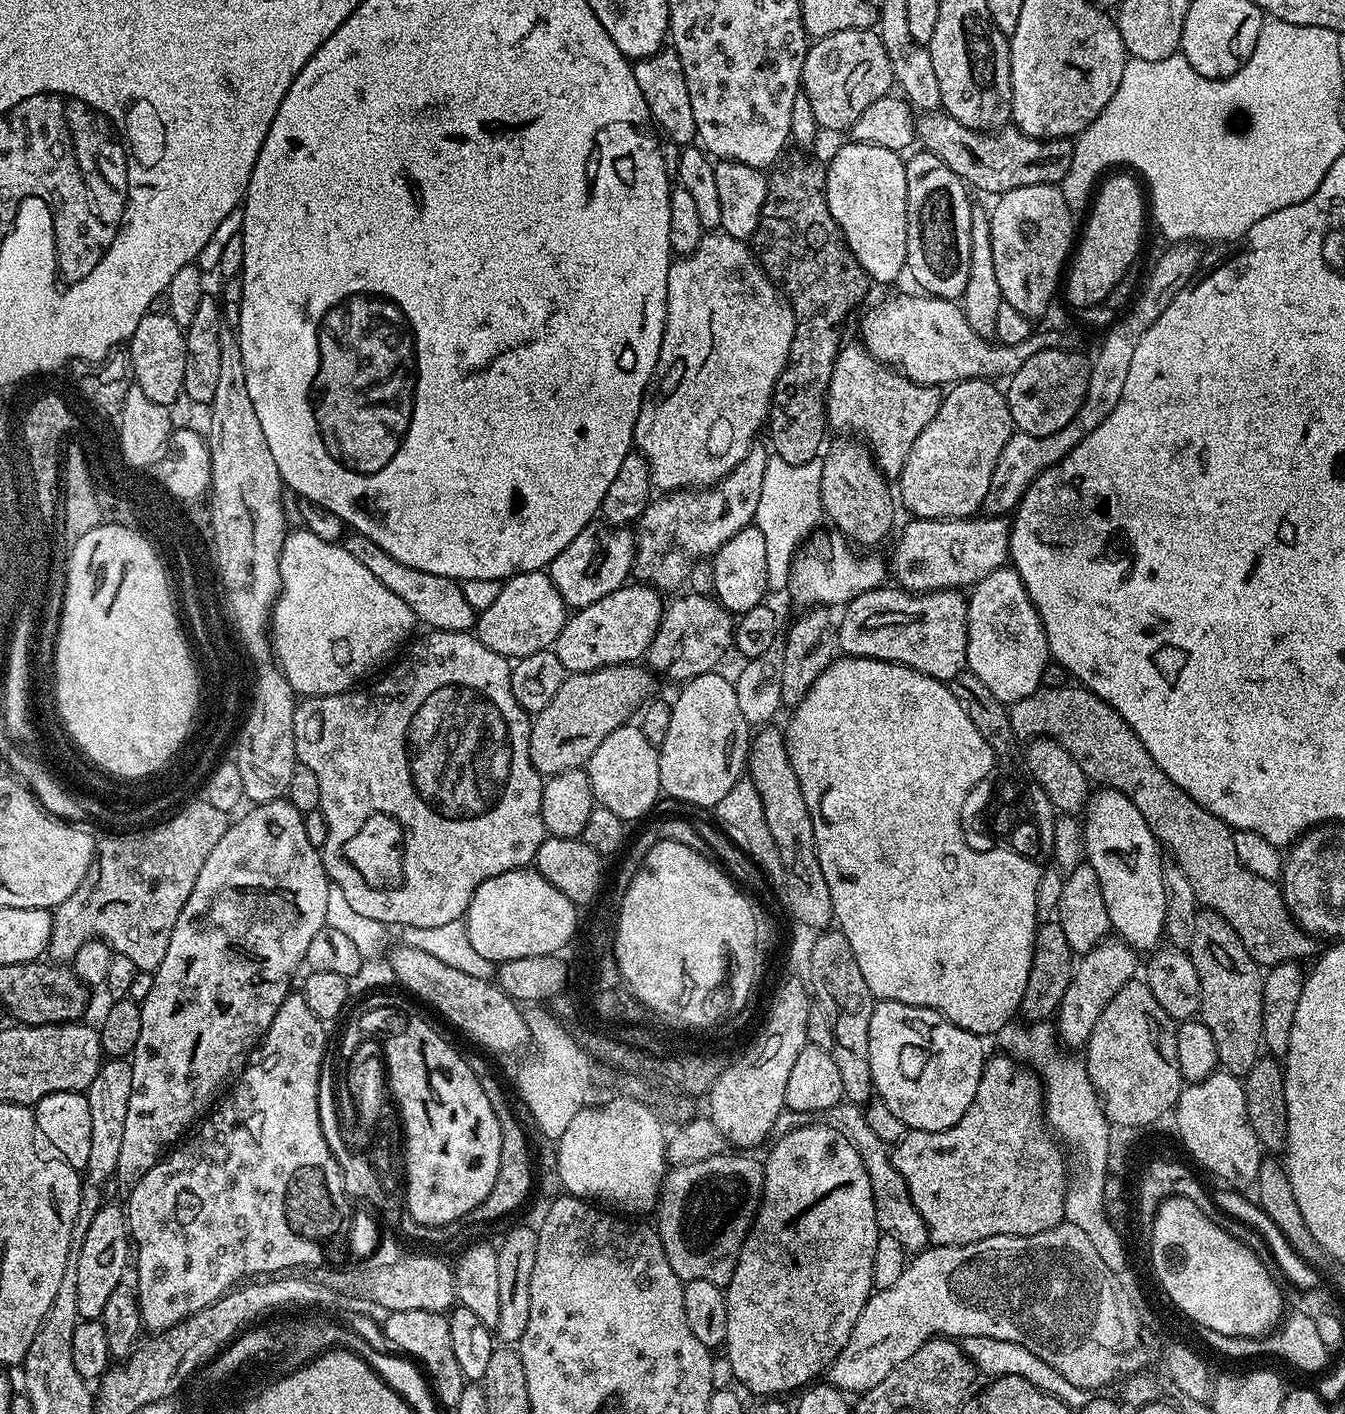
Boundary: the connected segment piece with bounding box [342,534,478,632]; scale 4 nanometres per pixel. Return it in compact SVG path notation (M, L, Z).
M359 534L345 535L342 547L358 558L358 562L362 562L362 566L366 566L366 570L370 570L370 574L374 574L374 578L386 586L386 590L394 590L394 594L398 594L398 598L410 606L421 625L428 624L424 626L438 632L466 632L475 625L478 614L470 602L466 602L466 594L462 594L460 589L461 581L451 580L442 574L430 574L426 570L414 570L414 566L406 566L398 562L398 558L390 558L382 546Z

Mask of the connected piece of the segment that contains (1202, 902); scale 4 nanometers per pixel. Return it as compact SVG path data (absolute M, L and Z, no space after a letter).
M1083 686L1068 688L1037 688L1034 694L1016 701L1008 708L1013 733L1023 738L1057 740L1082 766L1084 775L1097 785L1118 789L1146 818L1146 826L1157 841L1186 874L1190 890L1194 890L1196 903L1201 909L1217 912L1238 934L1242 946L1254 962L1270 969L1276 964L1303 961L1303 956L1317 955L1313 937L1295 920L1286 906L1281 885L1275 880L1258 878L1238 858L1234 850L1233 829L1222 823L1210 810L1203 808L1190 794L1186 794L1150 758L1150 750L1142 746L1136 731L1120 717L1109 704L1098 699Z

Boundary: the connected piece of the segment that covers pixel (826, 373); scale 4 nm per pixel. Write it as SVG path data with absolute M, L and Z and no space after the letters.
M792 156L771 169L768 176L766 202L762 206L760 221L752 235L750 247L764 273L772 279L792 305L796 336L790 342L790 354L782 374L772 391L772 405L768 408L766 436L772 439L771 451L790 466L802 466L817 459L825 447L824 432L828 427L828 387L834 374L836 355L842 347L842 339L836 327L859 306L868 292L870 281L866 270L854 258L842 230L830 214L828 205L828 173L823 163L807 160L804 156Z

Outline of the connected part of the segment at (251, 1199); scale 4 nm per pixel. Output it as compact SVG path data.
M289 994L282 1002L282 1006L278 1006L278 1014L274 1014L274 1022L270 1022L270 1026L268 1027L267 1032L264 1033L262 1039L259 1041L258 1047L251 1053L248 1063L244 1066L244 1071L240 1073L238 1079L231 1085L230 1091L227 1093L227 1095L225 1095L223 1099L219 1101L218 1107L215 1109L215 1111L213 1111L211 1115L209 1115L207 1119L205 1119L203 1123L201 1123L199 1127L197 1127L195 1131L193 1131L191 1135L189 1135L187 1139L183 1141L183 1143L181 1143L179 1146L173 1147L171 1151L167 1153L167 1155L159 1160L159 1162L154 1165L154 1167L152 1167L152 1169L150 1169L150 1171L147 1172L147 1174L144 1175L144 1177L142 1177L137 1184L131 1185L129 1192L132 1193L130 1193L128 1196L128 1204L126 1203L126 1219L128 1222L130 1240L135 1248L134 1272L136 1268L136 1280L134 1279L134 1287L136 1289L136 1296L138 1299L140 1299L140 1322L141 1325L147 1329L147 1331L149 1328L149 1333L155 1334L158 1332L165 1332L168 1328L173 1328L175 1324L181 1324L188 1316L193 1316L198 1310L208 1308L214 1302L218 1302L227 1292L231 1292L233 1288L237 1287L237 1285L239 1285L241 1282L247 1281L249 1278L260 1278L265 1274L284 1274L289 1270L298 1269L296 1267L298 1267L299 1264L316 1264L320 1259L323 1258L324 1252L326 1252L324 1236L328 1236L328 1232L332 1232L332 1228L336 1228L336 1220L340 1220L340 1208L344 1208L345 1202L350 1199L348 1194L341 1194L340 1192L340 1180L343 1178L343 1173L336 1172L336 1165L338 1164L332 1164L334 1154L328 1156L328 1151L330 1151L330 1148L324 1148L324 1145L327 1144L326 1138L320 1140L320 1136L322 1134L322 1122L319 1118L319 1086L321 1073L324 1072L326 1068L326 1065L324 1065L324 1028L326 1028L325 1021L316 1017L314 1010L310 1010L310 1006L306 1006L306 998L304 995Z

